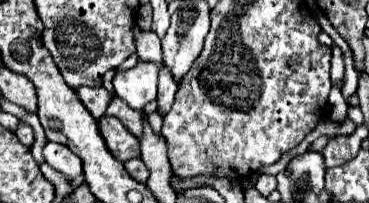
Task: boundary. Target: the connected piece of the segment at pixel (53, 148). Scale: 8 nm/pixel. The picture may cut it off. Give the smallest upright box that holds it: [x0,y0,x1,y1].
[44,143,82,179]

